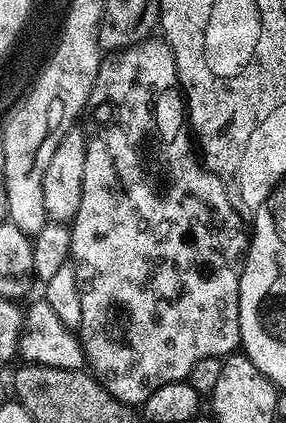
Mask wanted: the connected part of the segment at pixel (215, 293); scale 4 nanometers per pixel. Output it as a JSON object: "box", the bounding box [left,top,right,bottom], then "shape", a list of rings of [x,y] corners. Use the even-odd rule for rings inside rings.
{"box":[70,38,250,406],"shape":[[[149,38],[141,40],[139,44],[129,48],[122,48],[118,52],[107,53],[100,62],[94,92],[97,97],[100,95],[105,101],[109,98],[116,98],[118,102],[122,102],[122,106],[126,106],[124,122],[126,122],[130,134],[136,134],[136,146],[138,146],[138,152],[142,152],[142,162],[144,164],[142,164],[142,168],[116,166],[120,162],[114,162],[114,154],[110,152],[110,148],[114,148],[114,144],[112,146],[106,144],[110,140],[104,140],[106,148],[102,146],[102,150],[89,150],[89,148],[85,150],[82,202],[81,206],[78,207],[78,214],[70,222],[71,255],[81,265],[84,263],[92,271],[92,277],[88,280],[88,288],[86,284],[86,287],[80,293],[78,339],[84,350],[84,359],[87,367],[91,369],[96,379],[103,384],[104,389],[115,400],[121,400],[123,404],[143,406],[146,398],[150,398],[150,394],[154,394],[154,390],[187,378],[194,366],[194,362],[198,362],[204,356],[224,358],[237,351],[240,344],[240,269],[250,243],[250,232],[247,227],[244,229],[244,220],[240,217],[241,209],[237,207],[234,200],[234,205],[232,205],[232,200],[228,197],[227,190],[224,189],[225,181],[217,176],[215,172],[208,171],[194,151],[194,140],[190,135],[190,124],[186,119],[186,101],[182,95],[180,80],[176,77],[174,54],[170,50],[168,43],[160,38]],[[120,176],[122,176],[122,190],[112,190],[114,186],[118,186],[118,178]]]}

